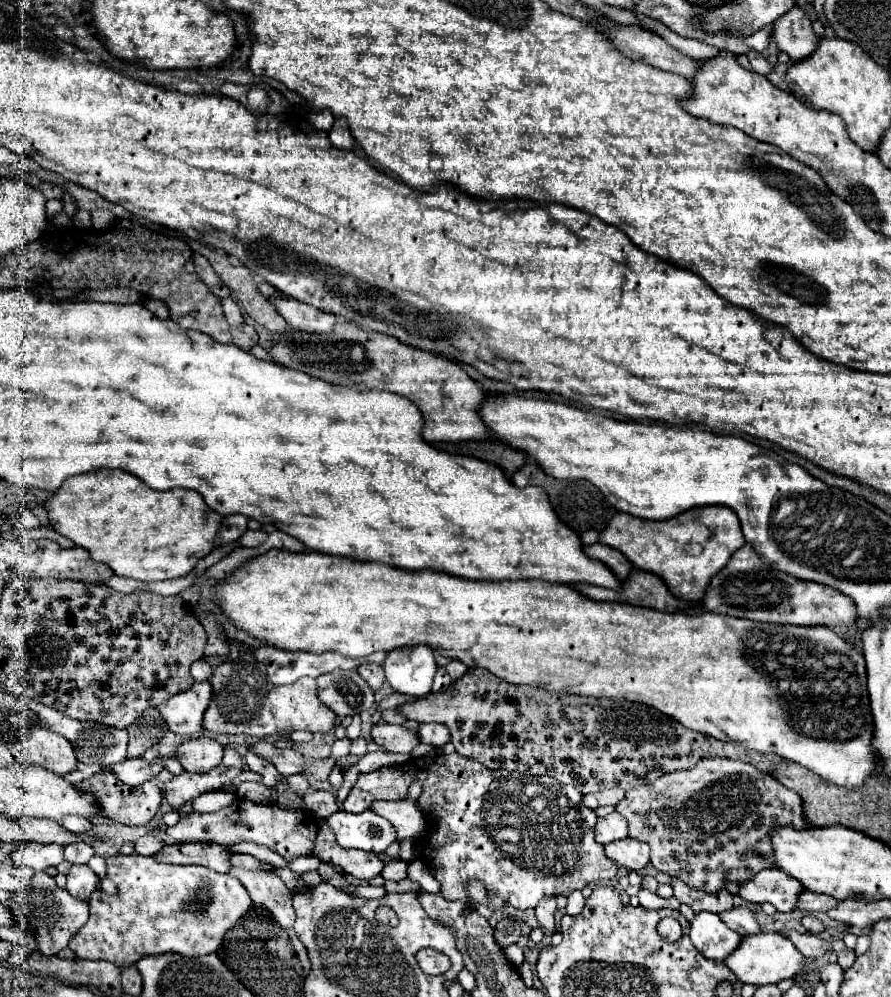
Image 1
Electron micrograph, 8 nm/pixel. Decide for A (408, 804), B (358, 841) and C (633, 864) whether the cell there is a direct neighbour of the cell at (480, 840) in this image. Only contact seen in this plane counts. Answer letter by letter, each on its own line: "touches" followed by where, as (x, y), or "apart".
A: touches (415, 802)
B: touches (354, 812)
C: touches (609, 857)

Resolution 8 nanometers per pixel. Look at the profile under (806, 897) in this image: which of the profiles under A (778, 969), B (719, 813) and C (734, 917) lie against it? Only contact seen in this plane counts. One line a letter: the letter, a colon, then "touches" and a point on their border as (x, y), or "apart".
A: apart
B: apart
C: apart

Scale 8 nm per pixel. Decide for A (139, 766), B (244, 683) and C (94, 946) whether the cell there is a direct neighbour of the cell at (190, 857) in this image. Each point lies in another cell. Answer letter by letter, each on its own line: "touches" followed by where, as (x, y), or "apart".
A: apart
B: apart
C: touches (190, 864)

